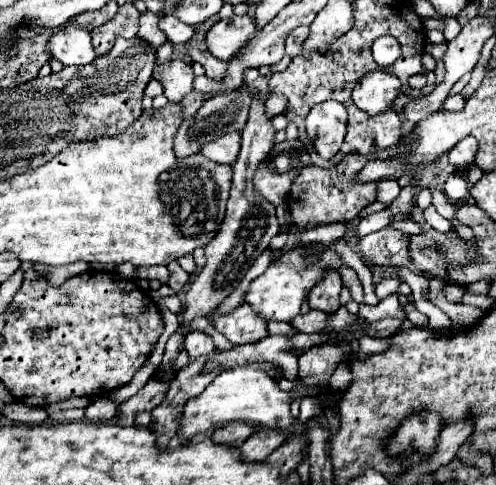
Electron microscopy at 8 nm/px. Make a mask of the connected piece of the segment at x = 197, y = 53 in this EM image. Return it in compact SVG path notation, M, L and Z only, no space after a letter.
M186 44L186 50L188 50L188 56L194 62L200 62L206 68L206 76L208 78L220 78L220 74L224 74L228 62L222 62L216 56L212 56L208 50L200 50L200 48L194 48L190 44Z

